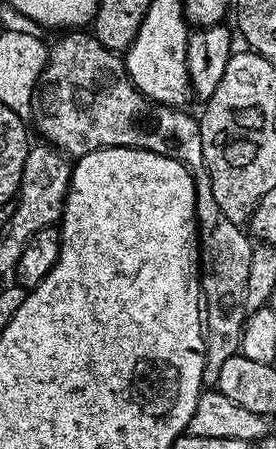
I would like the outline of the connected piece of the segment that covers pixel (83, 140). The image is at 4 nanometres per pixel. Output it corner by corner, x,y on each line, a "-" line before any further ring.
74,29
66,35
58,44
49,48
46,67
39,75
37,92
33,101
32,127
43,135
41,137
49,146
57,148
62,155
66,157
77,157
79,155
87,155
93,151
99,151
105,147
138,147
141,151
151,151
152,153
160,153
172,157
176,161
183,163
194,177
194,188
196,189
196,217
198,218
198,242
200,244
200,282
202,285
202,298
204,300
204,334
206,336
206,368
202,374
202,382
206,385
217,384
220,377
220,369
223,368
224,361
227,361
233,355
239,354
240,344
242,342
242,328
246,325
246,286
248,285
248,265
252,261
252,253
255,244
252,242
251,236
239,224
228,221
228,217
224,217
224,213
220,209
220,205
216,205
216,197
212,197
212,185
210,184
210,175
206,172
206,163
202,160
202,142
200,141
200,125
195,116
190,116
186,109
170,107
166,103
156,103
153,99
149,99
144,93
140,93
138,88
134,86
134,82
130,80
130,76
126,73
126,64
115,52
109,51
104,45
100,45
100,41
93,35
82,29

